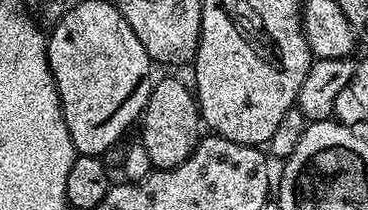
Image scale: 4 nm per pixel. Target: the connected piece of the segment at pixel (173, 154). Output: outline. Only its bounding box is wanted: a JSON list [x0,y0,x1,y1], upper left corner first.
[141,78,201,170]

